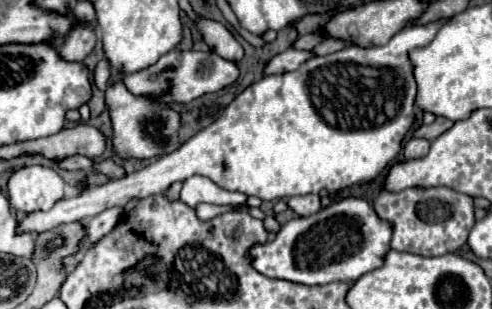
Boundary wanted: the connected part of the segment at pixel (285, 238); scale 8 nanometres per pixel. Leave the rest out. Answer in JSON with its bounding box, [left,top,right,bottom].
[251,199,391,285]

